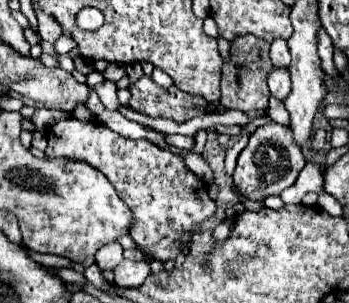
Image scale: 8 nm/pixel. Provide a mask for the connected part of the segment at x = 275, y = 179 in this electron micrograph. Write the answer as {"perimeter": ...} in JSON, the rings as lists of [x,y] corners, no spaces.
{"perimeter":[[[271,122],[257,128],[249,136],[249,144],[243,148],[243,152],[237,158],[233,182],[235,182],[235,188],[247,200],[263,202],[267,196],[279,196],[285,188],[293,186],[303,166],[305,166],[305,158],[301,154],[301,148],[293,140],[293,134],[289,134],[289,126]]]}

